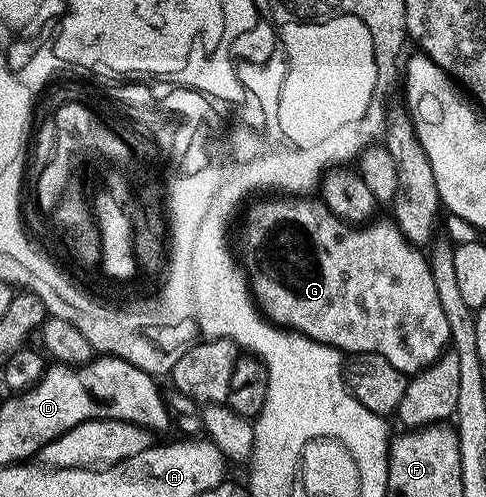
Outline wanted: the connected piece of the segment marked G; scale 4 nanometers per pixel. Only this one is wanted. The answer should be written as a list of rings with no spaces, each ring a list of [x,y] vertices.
[[[269,196],[266,198],[269,198],[266,202],[257,202],[250,208],[249,215],[245,218],[245,231],[241,234],[241,250],[245,253],[246,267],[244,266],[244,269],[247,271],[247,285],[256,299],[256,305],[266,318],[279,327],[295,330],[313,341],[333,346],[334,349],[349,356],[354,354],[383,356],[391,360],[391,364],[395,364],[395,368],[399,368],[407,376],[419,373],[424,366],[429,366],[438,356],[446,353],[450,345],[449,326],[446,317],[443,316],[442,305],[439,304],[429,259],[418,247],[412,246],[402,236],[392,221],[350,225],[338,219],[322,201],[313,196]]]

